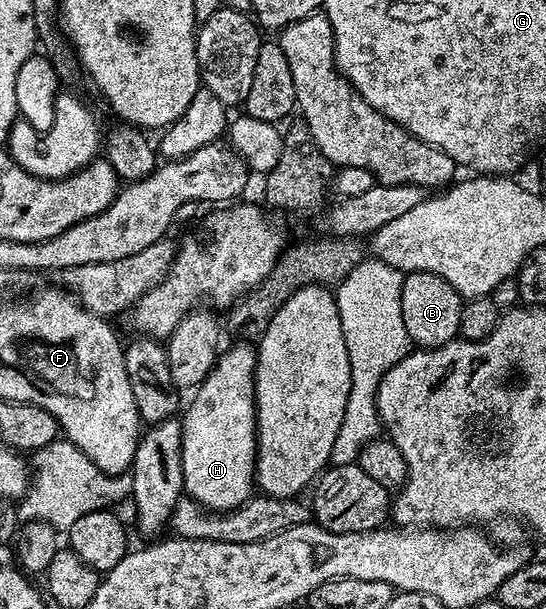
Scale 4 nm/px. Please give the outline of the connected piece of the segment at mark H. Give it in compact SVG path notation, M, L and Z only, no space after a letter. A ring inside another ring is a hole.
M239 341L232 344L231 348L227 348L220 352L219 357L215 361L213 369L207 375L205 381L201 383L196 390L197 395L191 399L191 404L186 407L181 415L183 424L183 432L181 433L181 465L183 466L183 489L186 498L194 499L200 503L207 511L232 511L243 506L248 499L252 498L253 492L256 490L255 482L255 453L257 450L257 440L255 438L255 369L258 363L258 354L252 344L245 341Z

